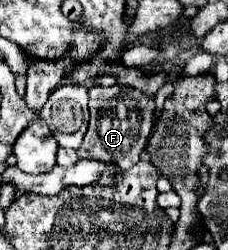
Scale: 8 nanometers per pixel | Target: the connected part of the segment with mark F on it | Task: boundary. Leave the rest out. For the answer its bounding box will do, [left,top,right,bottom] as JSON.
[79,87,155,169]

